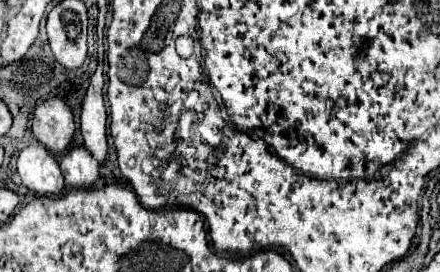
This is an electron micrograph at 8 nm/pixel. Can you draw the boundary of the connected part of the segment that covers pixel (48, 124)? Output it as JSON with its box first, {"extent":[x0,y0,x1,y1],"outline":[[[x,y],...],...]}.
{"extent":[31,99,75,155],"outline":[[[49,99],[41,103],[33,113],[31,131],[39,143],[53,155],[65,155],[71,147],[75,121],[71,107],[61,99]]]}

